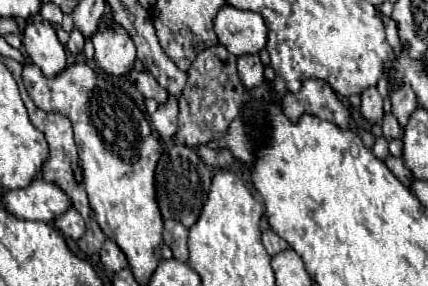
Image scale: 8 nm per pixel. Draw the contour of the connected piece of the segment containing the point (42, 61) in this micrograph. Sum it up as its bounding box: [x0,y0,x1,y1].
[23,16,65,78]

